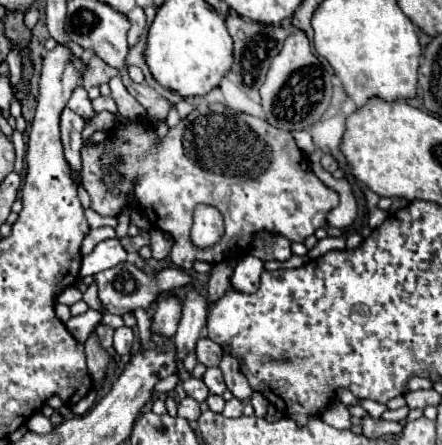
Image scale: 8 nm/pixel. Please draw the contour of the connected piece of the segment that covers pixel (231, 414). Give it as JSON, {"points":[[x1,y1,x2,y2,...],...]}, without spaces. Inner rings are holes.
{"points":[[232,398,232,400,228,400,228,402,226,402,226,406,224,406,224,412,222,412,222,414,224,414,224,416,228,416,228,418,238,418,238,416,242,416,242,408,244,408,244,406,242,406,242,402]]}

